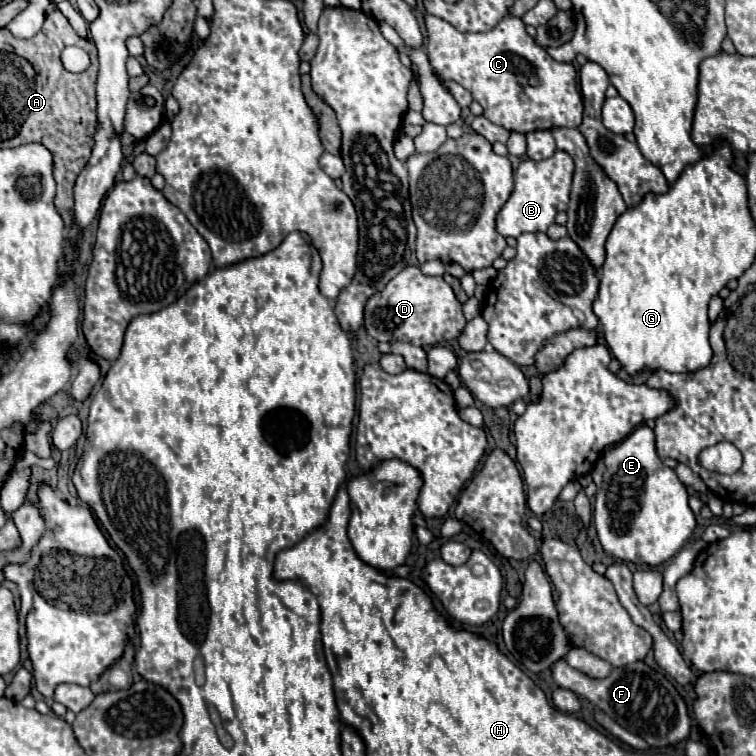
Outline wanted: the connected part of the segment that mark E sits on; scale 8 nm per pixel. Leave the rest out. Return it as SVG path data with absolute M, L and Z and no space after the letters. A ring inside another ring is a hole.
M639 425L623 441L607 449L593 469L597 485L595 527L605 553L619 561L661 565L693 535L695 515L687 505L687 489L675 471L657 455L653 429Z

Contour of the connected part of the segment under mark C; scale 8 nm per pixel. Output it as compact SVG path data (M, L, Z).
M425 15L427 55L431 67L445 81L455 81L471 91L483 107L483 115L507 131L531 133L537 129L579 127L583 99L577 87L577 71L571 63L559 63L535 45L517 17L505 17L487 33L459 33L447 21Z

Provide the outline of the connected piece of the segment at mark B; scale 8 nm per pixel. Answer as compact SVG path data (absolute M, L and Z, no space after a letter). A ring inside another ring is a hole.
M555 151L553 157L543 161L525 159L515 171L515 189L507 203L497 213L497 231L503 237L519 237L521 233L537 233L547 231L547 227L555 221L559 211L567 209L569 189L571 189L573 161L569 153Z

